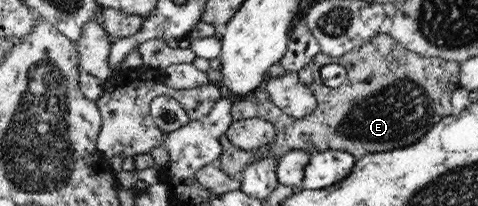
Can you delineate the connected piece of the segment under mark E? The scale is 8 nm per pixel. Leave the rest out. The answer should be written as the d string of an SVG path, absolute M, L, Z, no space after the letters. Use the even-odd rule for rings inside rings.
M385 34L373 36L367 43L356 47L354 50L343 54L341 57L330 58L325 54L317 54L307 67L298 73L299 81L303 82L316 97L317 109L309 116L297 119L284 115L282 111L272 104L269 94L264 90L255 90L247 97L239 99L233 105L233 121L239 121L258 116L268 120L275 126L275 139L273 143L263 145L255 150L243 150L234 146L226 134L219 141L224 150L216 165L232 178L240 178L244 169L254 164L261 158L281 155L299 149L309 154L326 150L343 150L358 160L367 153L400 149L417 142L423 135L431 130L443 117L452 115L455 111L452 107L451 96L460 82L460 64L447 61L443 58L426 57L404 48L395 38ZM328 64L338 64L347 71L348 82L344 82L339 88L328 88L322 82L320 71Z

